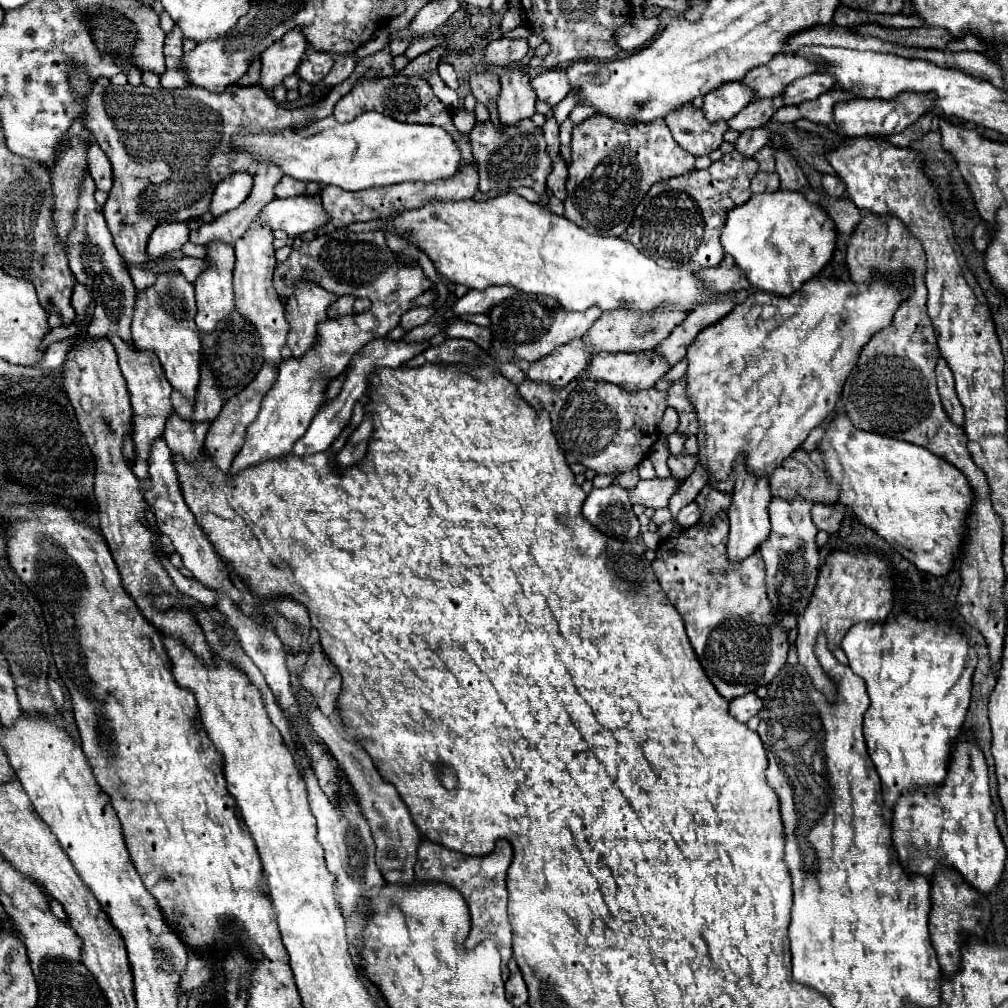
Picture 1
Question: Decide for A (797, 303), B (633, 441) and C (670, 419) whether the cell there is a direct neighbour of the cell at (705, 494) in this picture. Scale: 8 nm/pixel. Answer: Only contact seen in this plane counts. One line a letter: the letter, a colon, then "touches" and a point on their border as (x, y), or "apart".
A: touches (719, 489)
B: apart
C: apart

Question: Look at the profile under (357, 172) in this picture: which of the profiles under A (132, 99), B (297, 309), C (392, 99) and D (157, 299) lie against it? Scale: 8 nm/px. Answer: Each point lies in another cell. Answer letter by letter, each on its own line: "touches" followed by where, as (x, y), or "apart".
A: touches (254, 132)
B: apart
C: touches (397, 121)
D: apart

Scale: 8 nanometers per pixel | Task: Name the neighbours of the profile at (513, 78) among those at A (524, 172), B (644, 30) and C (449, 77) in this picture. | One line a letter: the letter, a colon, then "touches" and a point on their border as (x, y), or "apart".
A: touches (514, 123)
B: apart
C: apart

